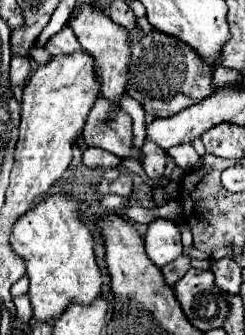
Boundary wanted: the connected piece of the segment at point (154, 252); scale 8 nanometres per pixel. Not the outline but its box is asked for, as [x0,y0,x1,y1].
[146,219,182,267]

